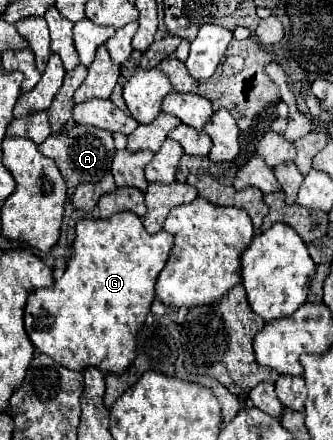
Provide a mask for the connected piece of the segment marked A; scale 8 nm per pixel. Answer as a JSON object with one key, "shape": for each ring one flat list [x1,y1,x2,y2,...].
{"shape":[[77,124,65,134,51,134,43,144,39,144,41,154,55,160,55,164,61,170,61,176,69,190,83,182,99,182,109,170,111,170,111,158,115,152,111,132,95,128,95,126,83,126]]}

